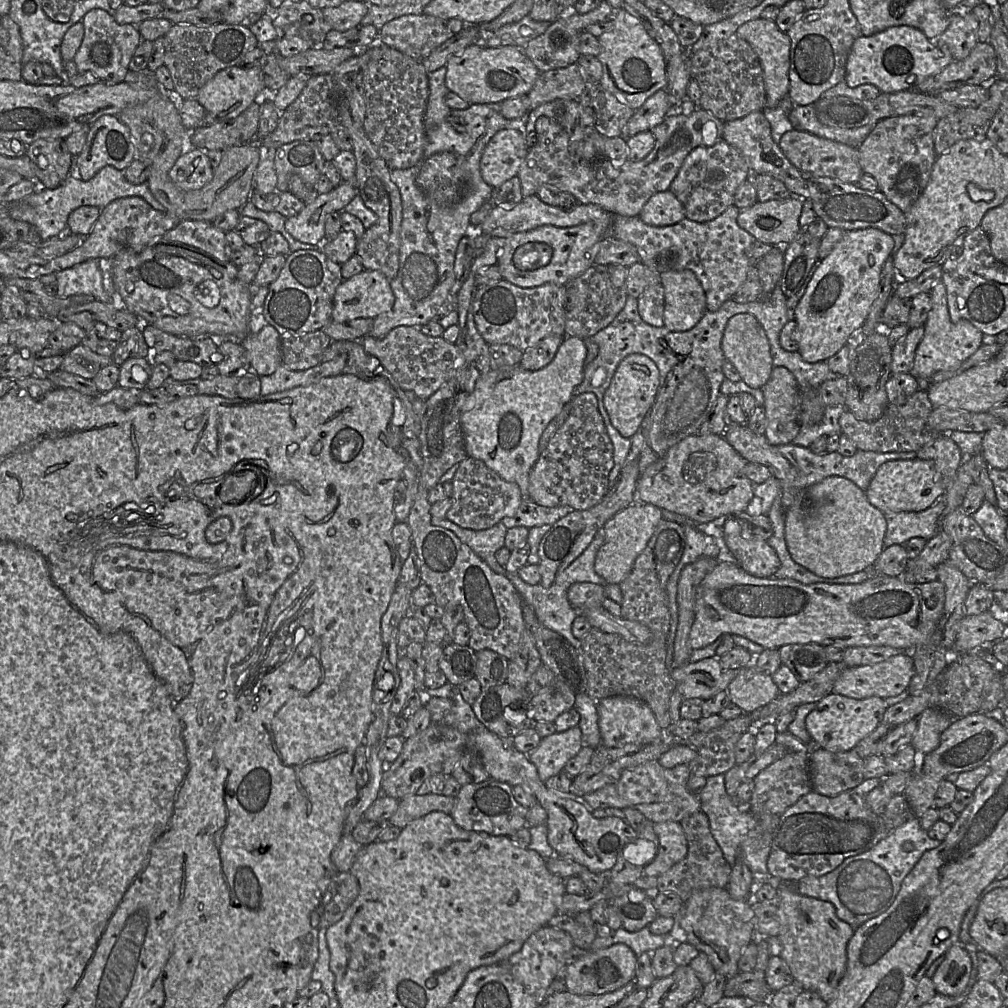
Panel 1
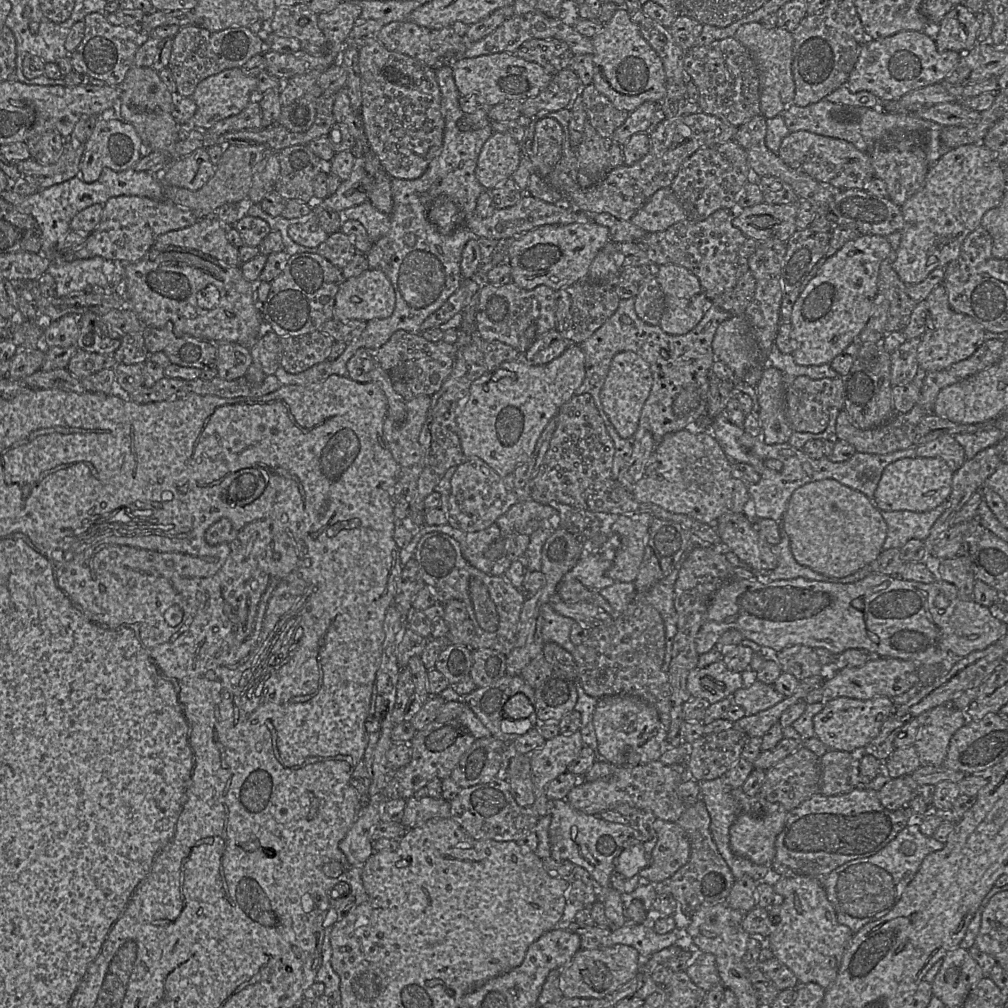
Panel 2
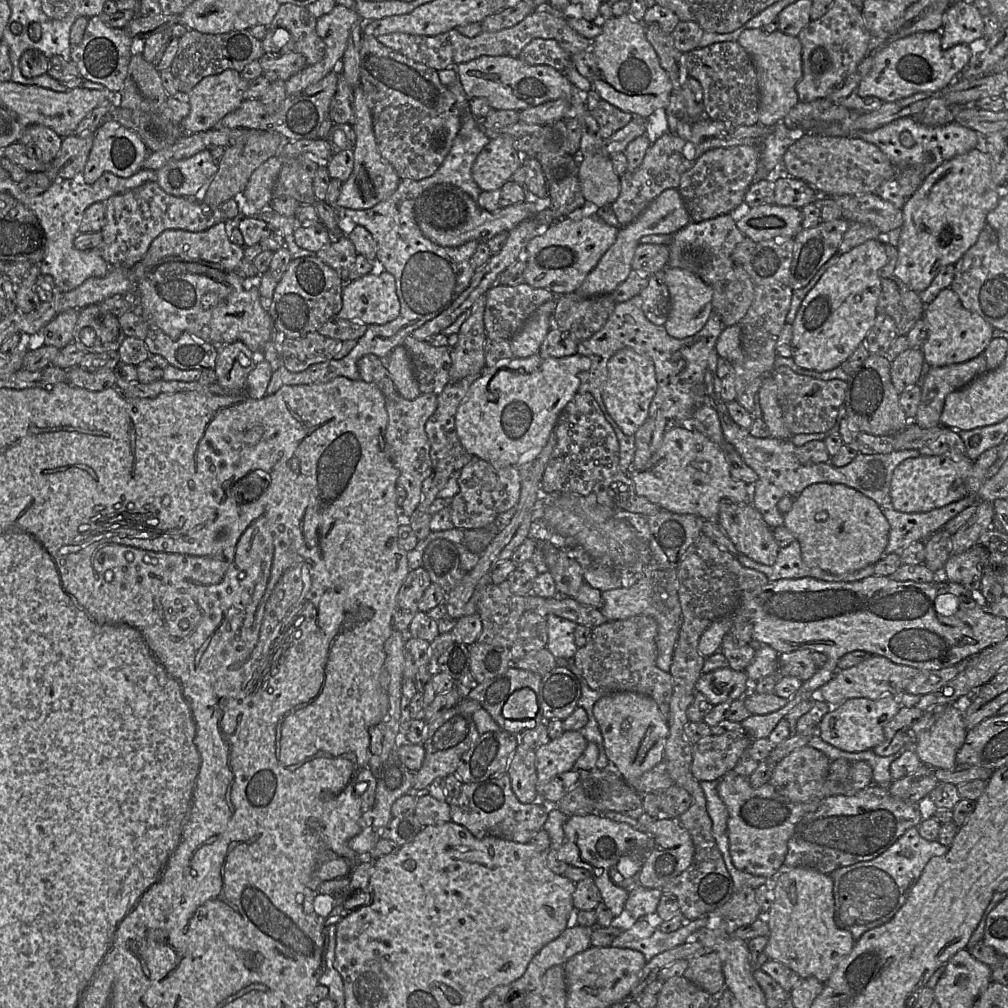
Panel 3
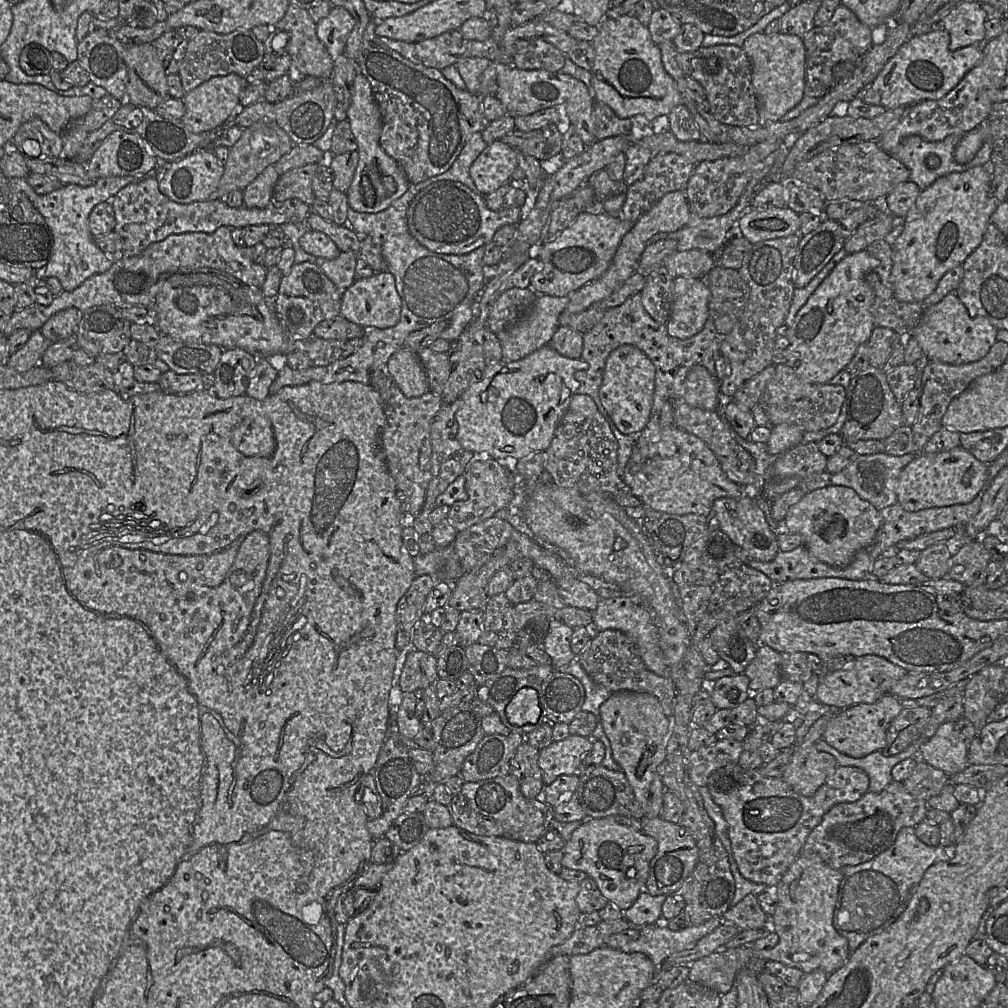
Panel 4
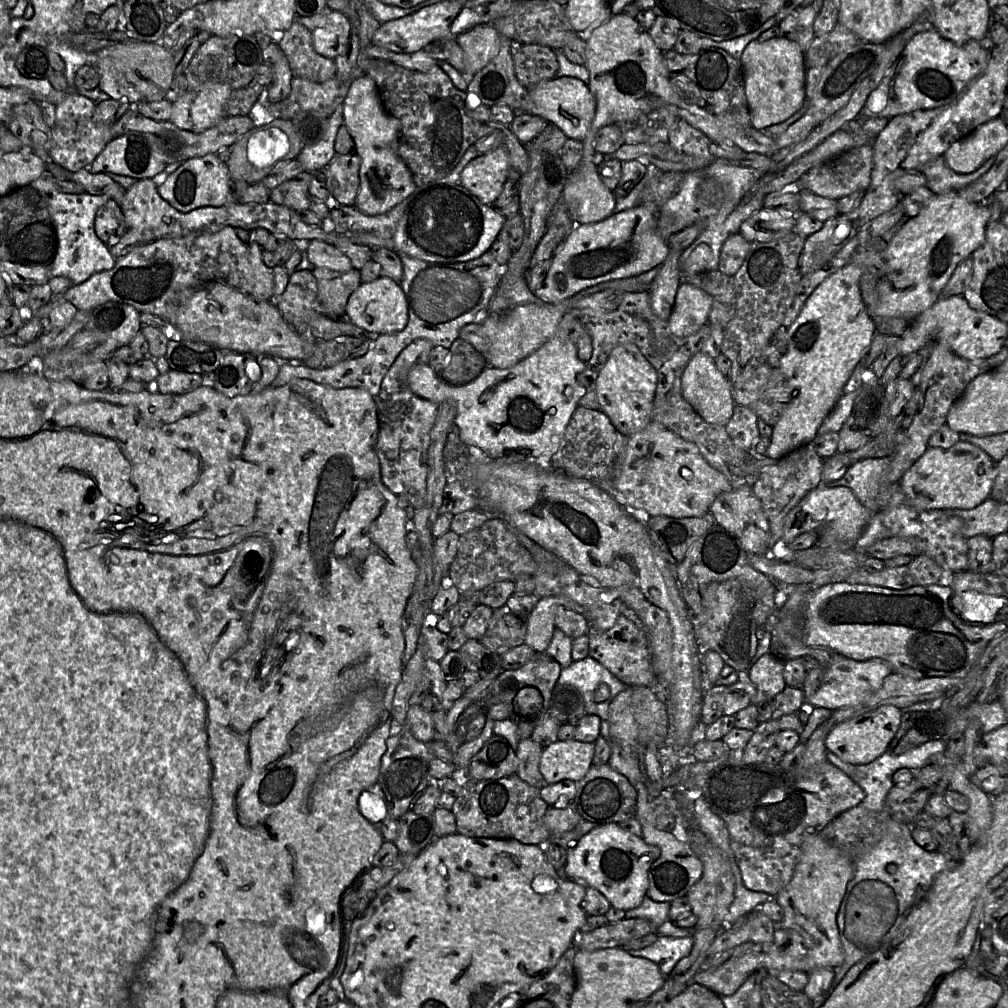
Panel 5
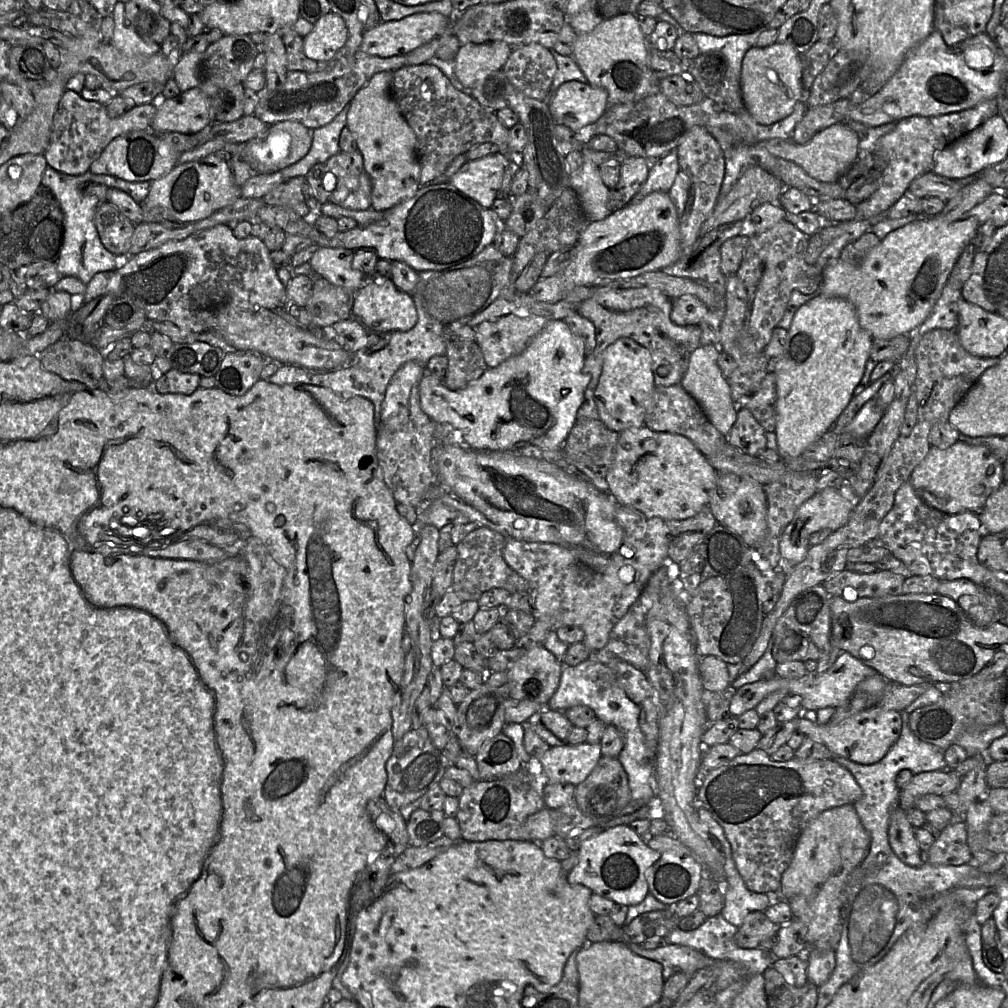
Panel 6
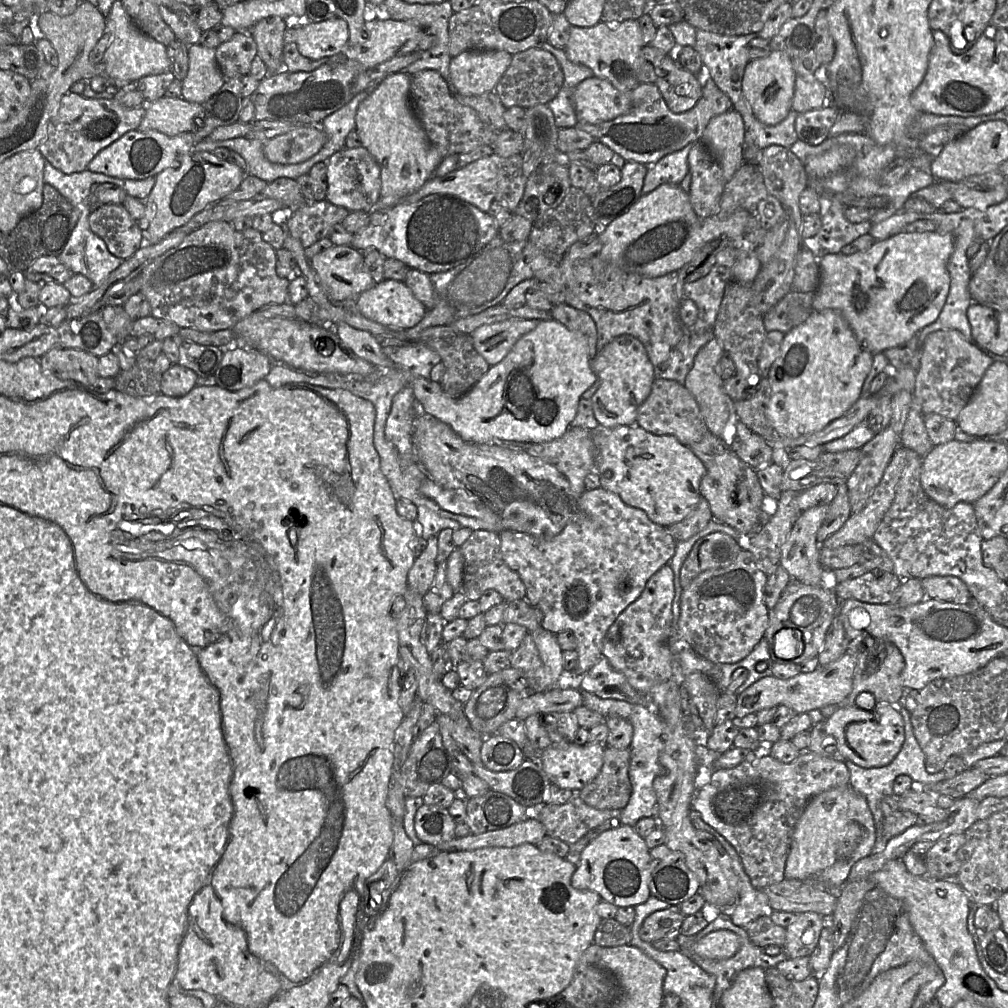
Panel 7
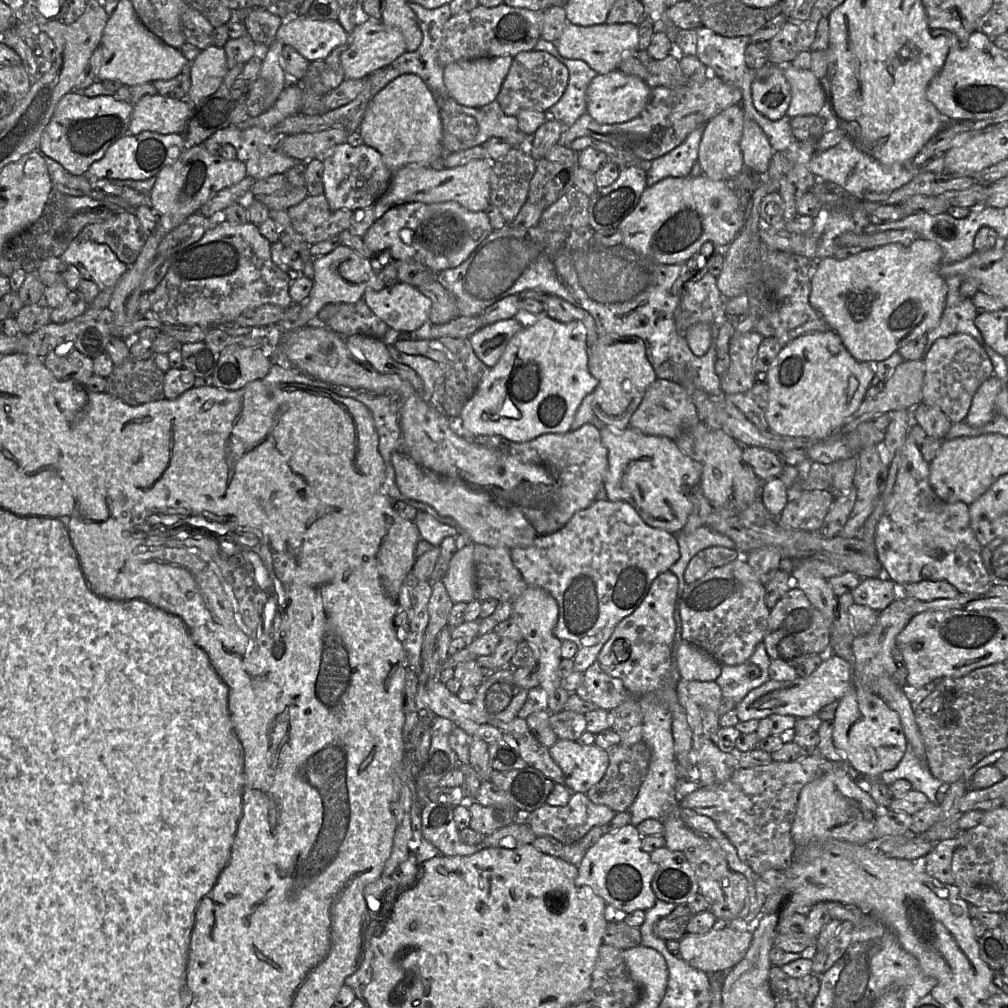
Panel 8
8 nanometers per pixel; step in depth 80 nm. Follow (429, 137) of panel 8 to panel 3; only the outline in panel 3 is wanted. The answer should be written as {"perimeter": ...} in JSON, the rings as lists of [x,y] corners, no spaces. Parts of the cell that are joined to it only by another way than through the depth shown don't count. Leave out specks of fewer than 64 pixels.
{"perimeter":[[[362,86],[354,88],[354,124],[356,146],[354,152],[354,169],[350,178],[343,183],[337,201],[338,209],[365,210],[389,198],[397,189],[400,178],[393,168],[380,154],[373,130],[373,118],[367,104]]]}

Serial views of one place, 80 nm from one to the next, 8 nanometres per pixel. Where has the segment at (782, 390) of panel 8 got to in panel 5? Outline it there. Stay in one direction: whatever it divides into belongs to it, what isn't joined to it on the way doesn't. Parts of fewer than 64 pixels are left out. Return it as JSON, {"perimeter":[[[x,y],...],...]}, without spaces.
{"perimeter":[[[850,262],[831,274],[810,295],[797,319],[788,328],[788,350],[778,368],[792,386],[792,399],[773,426],[770,445],[766,451],[768,457],[780,459],[816,438],[818,429],[844,393],[844,386],[858,365],[863,351],[871,345],[875,334],[879,333],[861,295],[861,276],[861,267]]]}

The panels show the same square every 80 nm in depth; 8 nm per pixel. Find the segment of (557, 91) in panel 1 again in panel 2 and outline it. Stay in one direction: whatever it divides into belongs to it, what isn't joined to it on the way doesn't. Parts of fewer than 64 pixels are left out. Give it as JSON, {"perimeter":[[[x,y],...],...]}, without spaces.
{"perimeter":[[[565,68],[552,75],[549,85],[541,91],[537,96],[530,97],[523,101],[522,114],[528,117],[535,116],[541,110],[555,112],[564,108],[572,110],[572,104],[578,93],[581,93],[585,86],[582,84],[577,74],[570,68]]]}

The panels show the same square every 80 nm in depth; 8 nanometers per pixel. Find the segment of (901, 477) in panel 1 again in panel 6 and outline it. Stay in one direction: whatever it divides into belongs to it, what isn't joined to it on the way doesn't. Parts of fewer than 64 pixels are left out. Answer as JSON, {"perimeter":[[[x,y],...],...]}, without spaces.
{"perimeter":[[[957,441],[946,449],[931,446],[925,458],[911,473],[908,481],[928,506],[946,514],[958,514],[981,511],[987,498],[1002,485],[1003,480],[1003,462],[999,461],[988,447]]]}

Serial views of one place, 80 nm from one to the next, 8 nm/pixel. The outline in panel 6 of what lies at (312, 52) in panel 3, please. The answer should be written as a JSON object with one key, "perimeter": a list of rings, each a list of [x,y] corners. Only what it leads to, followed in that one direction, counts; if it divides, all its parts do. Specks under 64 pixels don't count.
{"perimeter":[[[293,28],[282,30],[282,39],[286,48],[288,71],[314,73],[330,68],[329,61],[316,61],[304,53],[304,37]]]}

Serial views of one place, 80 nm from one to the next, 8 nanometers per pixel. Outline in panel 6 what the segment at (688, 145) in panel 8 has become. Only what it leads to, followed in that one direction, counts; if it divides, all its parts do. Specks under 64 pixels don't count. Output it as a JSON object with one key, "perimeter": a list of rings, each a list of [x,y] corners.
{"perimeter":[[[677,148],[652,161],[646,181],[630,203],[638,203],[653,192],[668,192],[680,171]]]}

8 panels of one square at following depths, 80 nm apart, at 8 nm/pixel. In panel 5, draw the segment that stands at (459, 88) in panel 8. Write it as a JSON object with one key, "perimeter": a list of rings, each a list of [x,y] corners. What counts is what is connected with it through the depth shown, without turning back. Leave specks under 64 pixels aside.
{"perimeter":[[[488,23],[478,24],[458,35],[457,43],[464,53],[465,72],[474,75],[499,52],[500,36]]]}

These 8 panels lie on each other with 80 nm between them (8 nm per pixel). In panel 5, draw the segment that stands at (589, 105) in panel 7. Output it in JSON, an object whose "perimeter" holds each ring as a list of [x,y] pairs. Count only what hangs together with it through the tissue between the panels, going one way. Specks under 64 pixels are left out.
{"perimeter":[[[554,77],[530,88],[529,94],[534,102],[532,114],[554,123],[568,138],[584,140],[596,115],[596,99],[584,82],[574,77]]]}

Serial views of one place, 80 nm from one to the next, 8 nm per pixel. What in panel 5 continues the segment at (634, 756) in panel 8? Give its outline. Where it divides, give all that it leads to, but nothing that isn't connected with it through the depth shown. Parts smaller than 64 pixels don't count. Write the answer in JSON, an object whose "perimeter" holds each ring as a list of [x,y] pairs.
{"perimeter":[[[608,763],[592,765],[585,776],[576,782],[576,795],[572,801],[582,820],[594,823],[593,828],[608,823],[620,823],[635,818],[637,791],[627,777],[613,769]]]}

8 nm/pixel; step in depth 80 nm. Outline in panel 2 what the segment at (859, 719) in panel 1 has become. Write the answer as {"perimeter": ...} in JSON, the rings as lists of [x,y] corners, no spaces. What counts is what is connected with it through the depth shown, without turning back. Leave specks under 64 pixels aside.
{"perimeter":[[[838,697],[824,701],[824,708],[813,717],[813,727],[816,737],[825,744],[829,750],[860,753],[880,733],[883,723],[894,714],[895,708],[892,698],[875,697],[873,699],[859,700],[849,697]]]}

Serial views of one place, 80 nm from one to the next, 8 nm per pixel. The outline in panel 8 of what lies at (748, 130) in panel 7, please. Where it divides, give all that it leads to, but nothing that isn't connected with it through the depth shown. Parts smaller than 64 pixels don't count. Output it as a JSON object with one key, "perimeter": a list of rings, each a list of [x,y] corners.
{"perimeter":[[[752,69],[743,72],[742,79],[733,83],[742,85],[744,102],[740,104],[746,117],[754,120],[764,131],[774,151],[788,151],[794,146],[796,140],[792,134],[791,118],[785,115],[777,121],[771,121],[758,112],[752,102],[751,84],[754,81]]]}

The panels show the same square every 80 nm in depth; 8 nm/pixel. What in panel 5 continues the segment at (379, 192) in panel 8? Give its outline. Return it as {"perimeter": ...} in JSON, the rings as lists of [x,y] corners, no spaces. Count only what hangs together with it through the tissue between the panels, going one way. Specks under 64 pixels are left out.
{"perimeter":[[[357,153],[335,155],[327,165],[327,187],[331,200],[343,206],[355,206],[360,186],[360,166],[361,157]]]}

